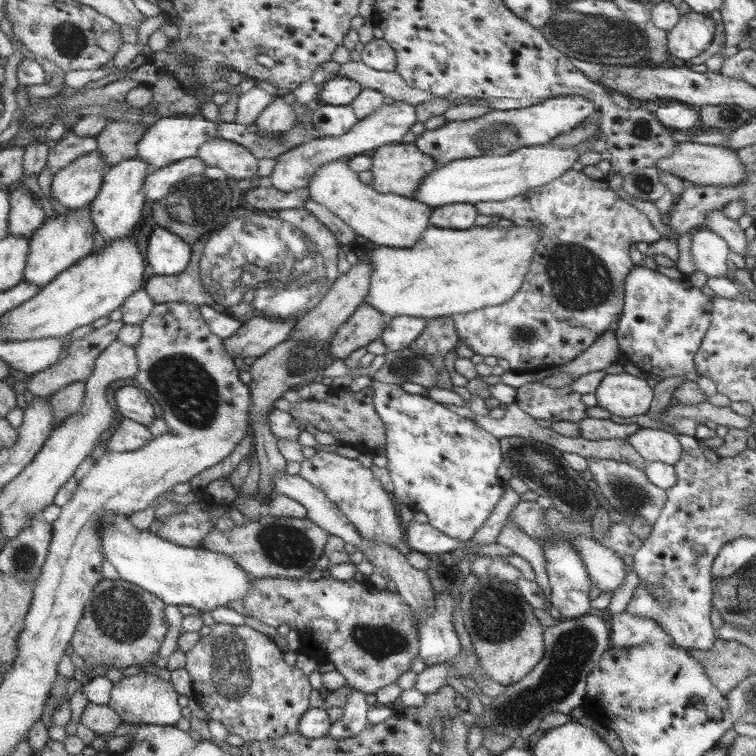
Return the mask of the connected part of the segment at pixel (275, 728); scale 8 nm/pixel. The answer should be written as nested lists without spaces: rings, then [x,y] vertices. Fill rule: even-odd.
[[[216,623],[212,627],[212,632],[202,637],[196,647],[185,654],[185,669],[192,677],[192,697],[211,720],[220,720],[229,734],[240,736],[245,743],[256,744],[299,733],[300,719],[310,711],[308,696],[312,688],[308,676],[298,668],[288,666],[284,662],[282,652],[268,636],[252,630],[247,625],[238,627]]]

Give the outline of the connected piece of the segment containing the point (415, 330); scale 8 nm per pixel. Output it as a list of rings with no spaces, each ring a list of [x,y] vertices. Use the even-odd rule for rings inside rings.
[[[402,315],[387,321],[381,339],[389,350],[398,352],[409,348],[410,344],[424,332],[430,320],[424,317],[414,318]]]

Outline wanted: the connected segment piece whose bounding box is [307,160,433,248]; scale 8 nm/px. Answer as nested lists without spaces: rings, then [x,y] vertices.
[[[334,160],[326,166],[320,166],[307,188],[312,201],[331,210],[351,226],[356,234],[381,247],[410,248],[419,242],[423,231],[430,226],[431,206],[410,197],[380,193],[360,181],[358,173],[348,167],[347,160]]]

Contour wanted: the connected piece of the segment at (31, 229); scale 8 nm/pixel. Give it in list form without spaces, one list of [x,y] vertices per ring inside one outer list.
[[[23,185],[11,193],[9,232],[12,235],[30,238],[47,219],[39,200]]]

